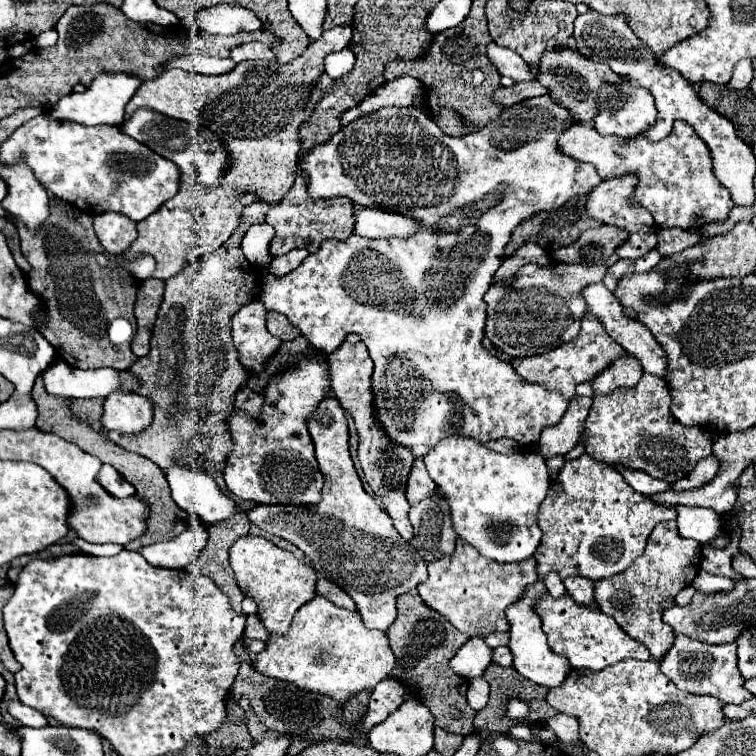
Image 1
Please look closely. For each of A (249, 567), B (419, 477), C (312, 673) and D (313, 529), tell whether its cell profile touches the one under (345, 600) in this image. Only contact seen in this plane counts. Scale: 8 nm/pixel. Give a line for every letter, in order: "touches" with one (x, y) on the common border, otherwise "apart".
A: touches (315, 585)
B: apart
C: touches (336, 604)
D: touches (341, 588)

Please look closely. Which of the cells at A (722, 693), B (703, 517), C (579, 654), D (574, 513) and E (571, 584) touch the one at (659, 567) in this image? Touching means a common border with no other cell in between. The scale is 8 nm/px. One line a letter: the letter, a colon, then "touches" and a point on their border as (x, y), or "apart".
A: touches (669, 649)
B: touches (686, 537)
C: touches (624, 631)
D: touches (642, 552)
E: touches (594, 594)

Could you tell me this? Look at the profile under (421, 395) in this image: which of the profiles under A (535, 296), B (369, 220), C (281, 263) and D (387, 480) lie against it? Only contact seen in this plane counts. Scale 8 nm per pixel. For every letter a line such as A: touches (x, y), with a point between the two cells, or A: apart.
A: touches (485, 309)
B: touches (396, 213)
C: touches (291, 271)
D: touches (374, 405)

